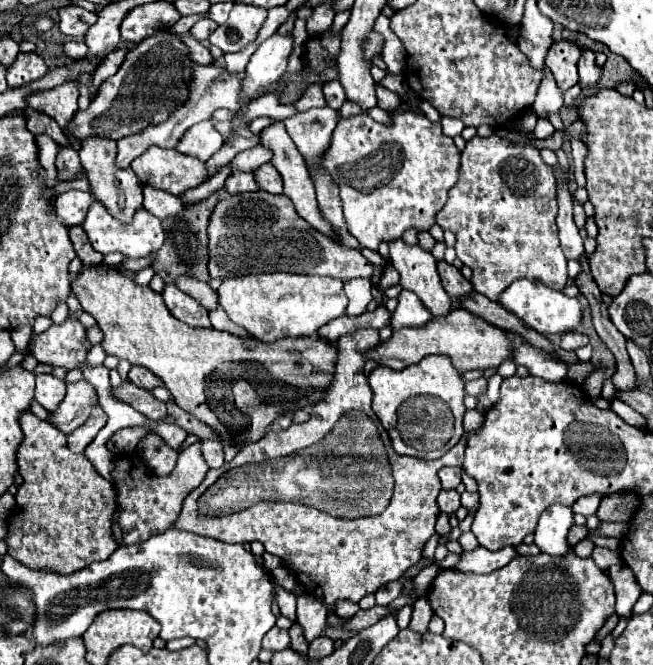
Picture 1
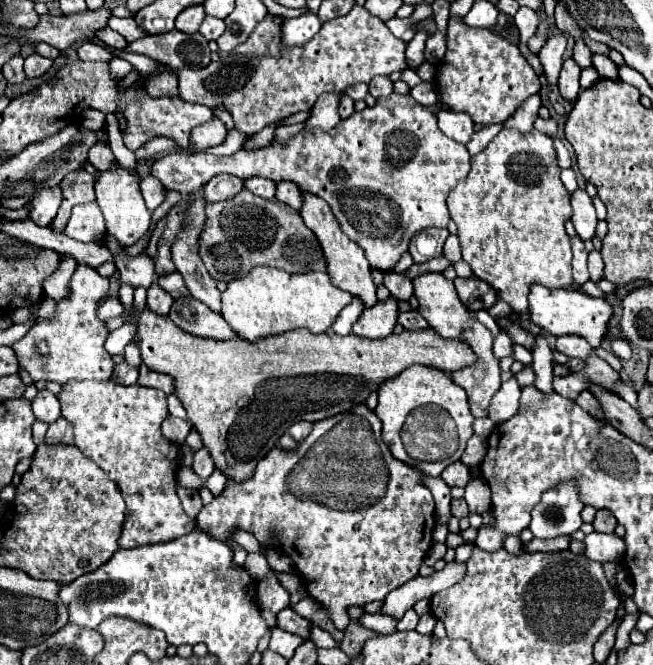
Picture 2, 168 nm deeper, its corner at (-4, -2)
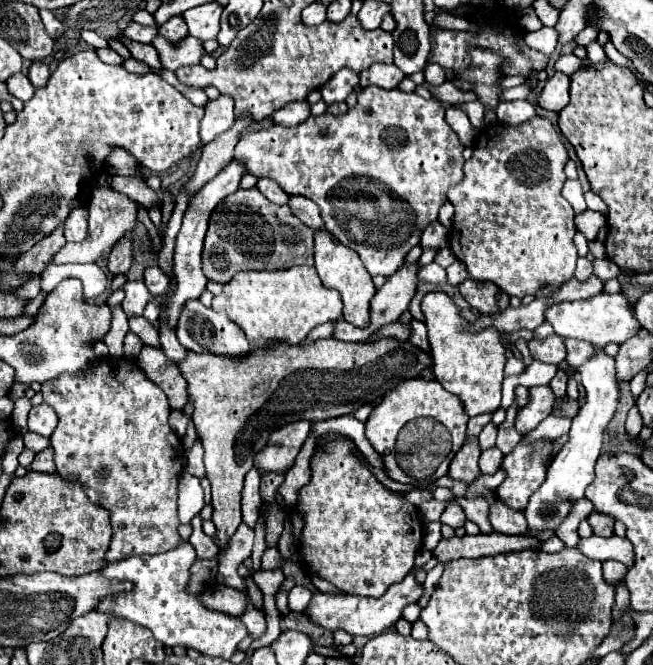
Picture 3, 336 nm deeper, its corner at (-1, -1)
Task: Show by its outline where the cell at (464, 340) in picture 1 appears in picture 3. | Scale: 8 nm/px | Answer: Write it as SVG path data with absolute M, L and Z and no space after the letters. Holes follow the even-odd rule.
M333 337L329 339L317 339L315 343L311 345L285 345L285 343L277 343L273 347L265 347L265 349L259 349L251 355L247 355L247 359L225 359L225 357L219 357L219 355L213 355L213 353L193 353L193 351L187 351L187 359L183 363L179 363L181 367L181 373L183 377L187 379L189 383L189 401L193 403L193 423L197 427L197 433L201 435L203 439L203 447L205 447L205 467L207 467L207 479L211 483L211 491L213 491L213 525L217 527L215 531L215 543L219 545L219 549L225 549L229 539L233 537L235 529L239 527L241 523L241 489L243 489L243 479L245 479L245 473L253 467L253 457L255 453L259 453L265 443L267 443L267 437L269 433L275 429L275 427L283 427L287 423L293 423L293 421L299 421L299 419L305 419L305 421L325 421L325 419L331 419L331 417L341 417L341 415L347 415L347 413L353 413L355 409L359 409L361 405L367 405L367 403L379 403L381 397L395 389L397 383L401 383L403 379L413 379L417 377L421 371L425 371L427 367L431 367L431 355L421 351L421 349L415 349L411 343L401 343L401 341L391 341L391 339L379 339L375 343L345 343L345 341L337 341Z

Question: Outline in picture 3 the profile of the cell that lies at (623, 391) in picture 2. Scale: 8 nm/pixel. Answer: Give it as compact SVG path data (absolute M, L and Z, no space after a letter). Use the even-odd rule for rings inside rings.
M595 347L595 355L591 355L591 359L587 359L587 363L579 367L579 375L587 391L587 397L585 397L587 403L579 409L579 415L573 419L573 425L569 431L569 443L557 453L555 461L551 463L545 483L529 499L529 505L525 509L529 529L555 531L573 507L573 503L569 503L567 499L577 501L579 497L585 495L587 485L595 477L595 463L597 463L599 451L607 439L607 425L619 405L621 395L619 395L619 385L615 381L615 359L611 355Z

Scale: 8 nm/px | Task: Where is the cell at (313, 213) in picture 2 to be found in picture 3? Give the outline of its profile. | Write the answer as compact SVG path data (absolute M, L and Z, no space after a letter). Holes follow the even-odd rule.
M315 231L315 269L325 287L333 287L341 293L343 319L361 329L369 327L369 303L375 295L375 285L371 281L371 275L367 275L367 269L363 267L359 255L355 255L355 251L347 249L345 245L337 245L335 239L331 239L329 231Z

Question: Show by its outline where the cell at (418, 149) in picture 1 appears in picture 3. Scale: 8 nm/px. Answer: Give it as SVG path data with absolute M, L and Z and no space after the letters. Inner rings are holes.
M363 87L357 105L345 115L323 113L309 117L295 127L273 125L265 131L249 131L235 147L235 159L243 161L247 173L269 177L289 195L303 195L321 207L327 231L351 247L363 259L371 275L393 275L407 253L419 243L425 227L437 219L447 189L463 179L463 145L445 121L445 105L437 99L423 99L415 93Z

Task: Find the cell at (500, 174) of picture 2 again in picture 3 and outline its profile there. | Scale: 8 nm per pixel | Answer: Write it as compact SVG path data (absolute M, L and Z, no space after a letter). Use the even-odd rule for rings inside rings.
M531 117L521 125L495 123L481 131L473 157L465 161L463 181L447 191L447 199L455 207L453 227L449 231L449 245L455 257L465 263L467 273L475 281L491 281L499 285L507 295L535 295L543 283L559 287L573 277L577 249L573 235L577 227L573 223L573 209L561 195L565 177L565 165L569 161L567 149L561 143L553 123L547 117Z

